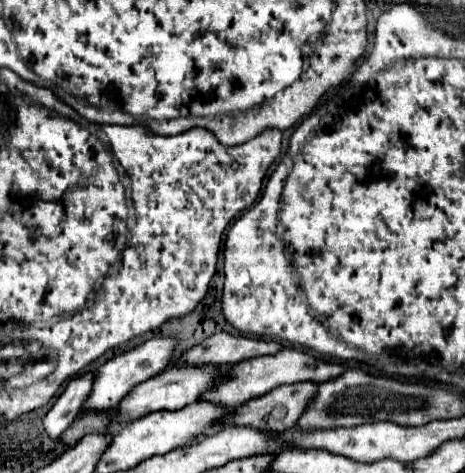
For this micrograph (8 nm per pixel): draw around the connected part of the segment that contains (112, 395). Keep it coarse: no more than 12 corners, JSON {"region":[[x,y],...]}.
{"region":[[151,338],[99,366],[83,402],[113,408],[171,362],[173,338]]}

